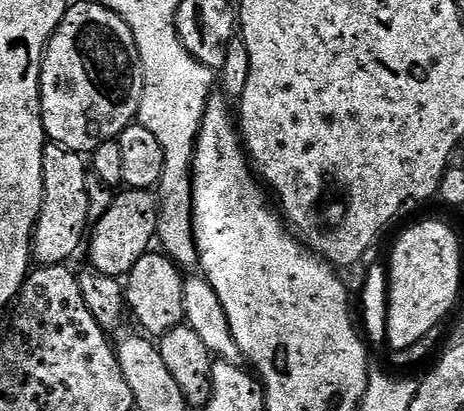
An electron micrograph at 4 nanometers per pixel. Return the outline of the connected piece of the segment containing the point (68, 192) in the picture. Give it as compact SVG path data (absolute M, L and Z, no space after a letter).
M49 143L43 153L43 185L45 186L45 192L43 193L41 212L33 230L32 249L32 258L42 267L60 267L68 264L70 262L68 259L80 247L82 250L83 244L86 242L87 228L91 223L89 218L89 190L87 189L90 172L87 170L86 160L84 163L81 159L84 158L78 152L69 151L58 143Z

